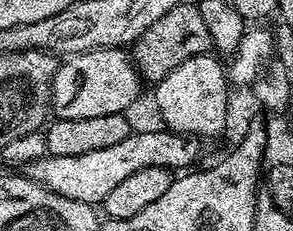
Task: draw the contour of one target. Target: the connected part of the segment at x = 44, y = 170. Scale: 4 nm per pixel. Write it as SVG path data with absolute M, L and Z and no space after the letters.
M134 130L128 138L124 138L124 142L116 142L116 146L107 146L105 150L92 150L92 154L76 154L76 158L60 158L48 154L33 164L25 165L24 172L49 192L55 192L76 202L98 206L104 198L108 198L108 193L119 182L124 182L124 178L136 174L136 170L144 170L148 166L186 170L193 165L190 163L198 156L199 141L184 136L181 132L161 131Z

